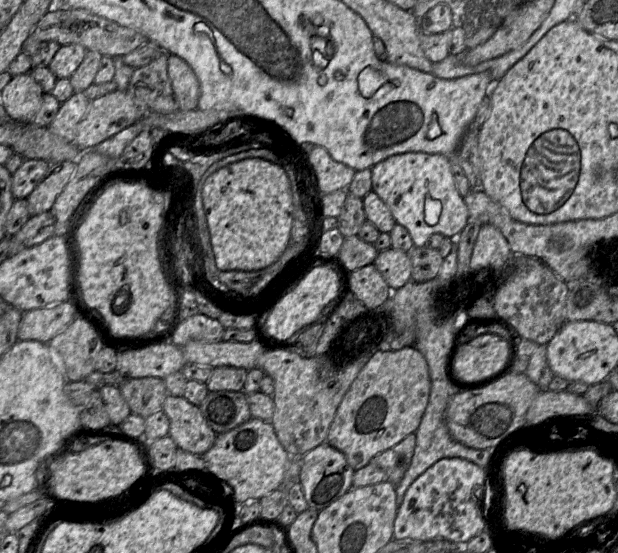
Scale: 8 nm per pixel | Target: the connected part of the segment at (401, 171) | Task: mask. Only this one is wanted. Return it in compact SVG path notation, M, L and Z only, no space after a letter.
M406 152L390 156L371 168L372 191L387 205L396 223L408 230L415 247L425 246L429 237L435 233L457 238L468 222L469 211L455 185L450 157L442 154Z

